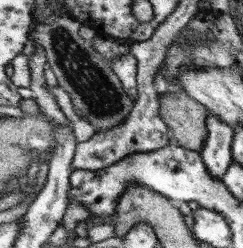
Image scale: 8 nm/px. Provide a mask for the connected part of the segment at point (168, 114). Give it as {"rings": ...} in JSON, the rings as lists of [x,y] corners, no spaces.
{"rings":[[[184,93],[163,96],[159,103],[159,116],[169,127],[172,138],[180,146],[200,152],[209,131],[207,107]]]}

